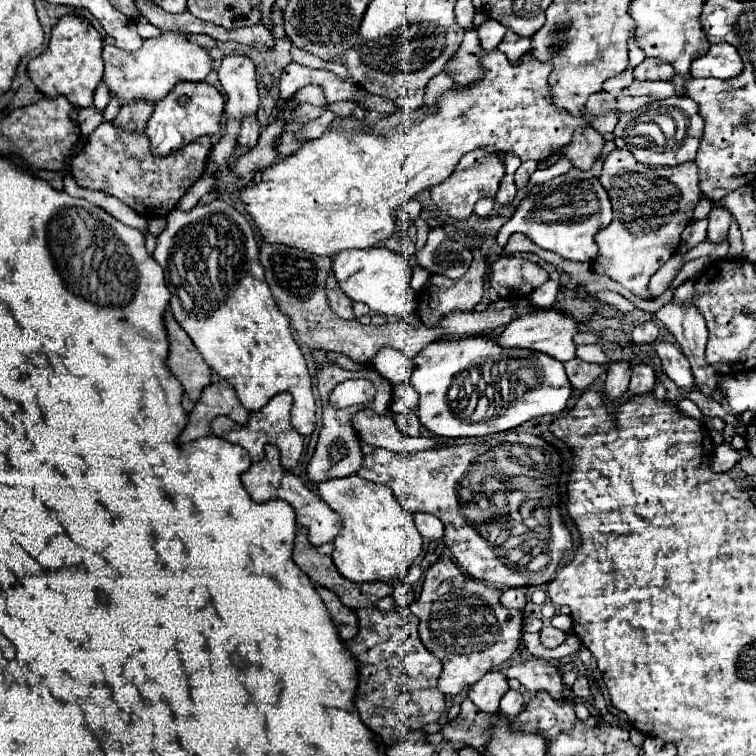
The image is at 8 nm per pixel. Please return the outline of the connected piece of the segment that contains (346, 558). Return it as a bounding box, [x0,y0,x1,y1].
[318,475,424,583]

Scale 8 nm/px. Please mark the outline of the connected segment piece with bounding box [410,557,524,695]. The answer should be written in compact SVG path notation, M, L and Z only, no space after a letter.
M440 557L426 571L422 593L410 605L412 613L420 619L420 641L444 663L438 689L446 695L458 695L464 687L474 685L492 667L498 667L510 659L522 635L524 613L502 607L500 589L482 587L476 593L468 593L464 589L464 579L468 579L468 575L464 575L454 561Z

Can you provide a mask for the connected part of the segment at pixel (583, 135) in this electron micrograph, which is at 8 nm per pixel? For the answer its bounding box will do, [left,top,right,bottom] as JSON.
[562,125,604,171]

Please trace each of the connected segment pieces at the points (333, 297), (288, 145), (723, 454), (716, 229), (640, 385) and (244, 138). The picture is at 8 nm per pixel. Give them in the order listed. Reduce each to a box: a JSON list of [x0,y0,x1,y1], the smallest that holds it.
[[326,273,354,319],[276,133,300,157],[712,445,748,473],[708,207,732,243],[630,363,656,393],[238,115,260,149]]

